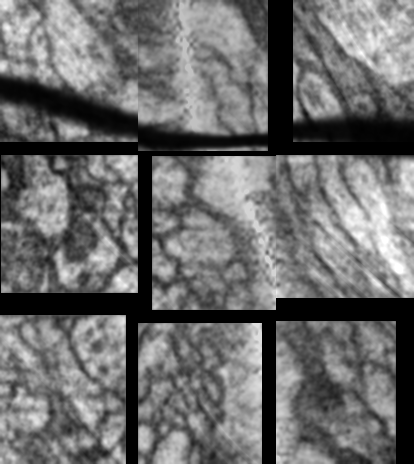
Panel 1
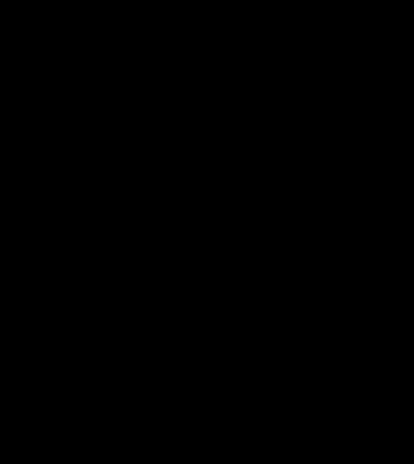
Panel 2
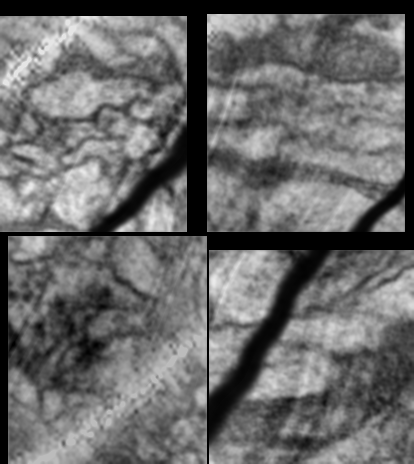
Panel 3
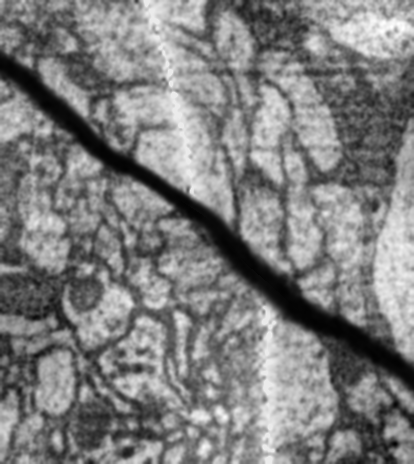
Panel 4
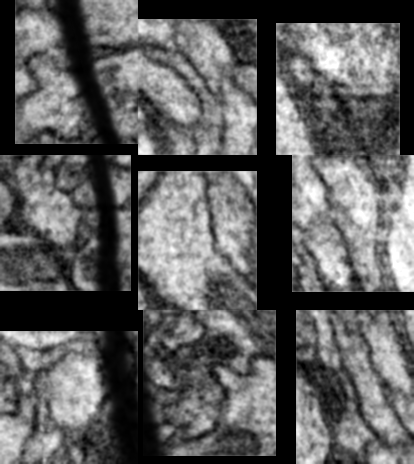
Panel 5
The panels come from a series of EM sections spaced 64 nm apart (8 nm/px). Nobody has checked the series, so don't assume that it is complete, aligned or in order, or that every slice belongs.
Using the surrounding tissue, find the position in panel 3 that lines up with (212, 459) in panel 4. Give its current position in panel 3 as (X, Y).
(12, 394)

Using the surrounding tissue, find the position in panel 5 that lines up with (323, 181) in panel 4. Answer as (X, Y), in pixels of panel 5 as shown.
(332, 163)

